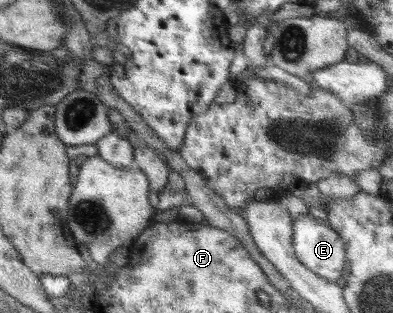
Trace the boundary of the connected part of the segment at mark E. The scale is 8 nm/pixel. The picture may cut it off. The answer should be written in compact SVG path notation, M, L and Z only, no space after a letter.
M311 214L299 216L293 220L293 251L297 259L307 265L311 271L329 280L336 281L341 276L342 269L347 267L345 256L345 241L335 232L328 222L315 218Z

